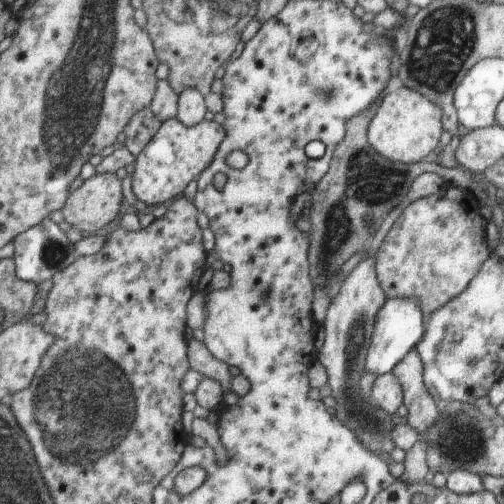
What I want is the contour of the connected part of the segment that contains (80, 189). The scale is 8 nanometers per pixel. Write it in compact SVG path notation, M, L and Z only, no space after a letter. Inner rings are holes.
M114 173L96 174L73 190L62 210L62 216L80 233L94 232L116 218L120 202L122 182Z

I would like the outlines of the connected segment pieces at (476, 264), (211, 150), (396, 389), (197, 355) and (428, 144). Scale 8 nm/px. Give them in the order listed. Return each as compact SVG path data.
M445 182L439 192L412 202L396 222L375 254L376 270L380 287L388 299L415 299L424 315L432 316L467 290L481 267L487 262L489 247L486 246L486 220L480 214L477 196L470 190L459 189Z
M176 117L162 122L158 133L135 158L132 176L132 191L139 201L146 205L171 203L184 192L216 156L224 141L224 128L215 121L203 121L192 128L186 128Z
M392 372L378 376L372 386L371 399L384 413L396 417L396 412L403 405L403 386Z
M194 338L188 342L192 371L198 372L202 376L211 377L214 381L220 383L223 392L232 391L233 376L230 375L229 365L217 360L207 350L203 342L199 342Z
M398 85L386 93L376 107L367 129L367 142L383 159L404 165L419 164L440 142L442 112L440 106L416 90Z

